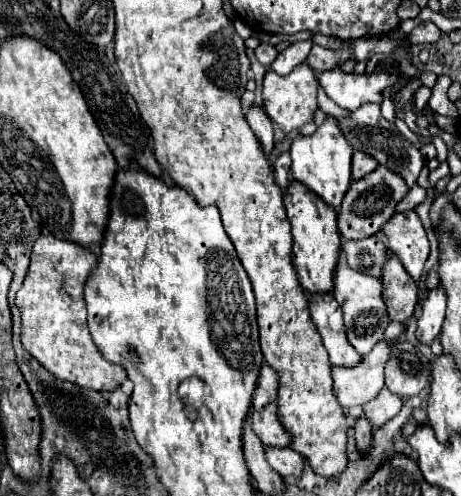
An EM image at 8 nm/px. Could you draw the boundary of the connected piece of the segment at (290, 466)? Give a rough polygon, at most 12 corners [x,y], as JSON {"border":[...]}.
{"border":[[264,448],[282,478],[298,478],[304,458],[290,448]]}

